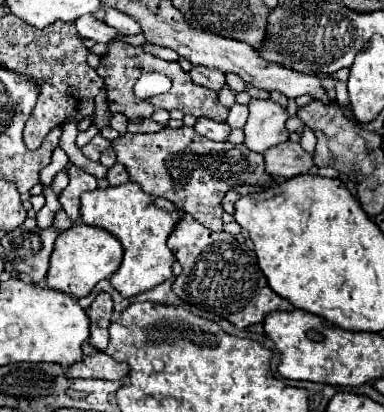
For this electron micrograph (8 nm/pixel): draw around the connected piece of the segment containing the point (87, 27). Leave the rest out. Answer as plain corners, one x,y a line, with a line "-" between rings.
81,16
81,18
75,20
75,26
77,26
77,32
79,32
81,38
91,38
95,42
107,44
117,36
117,32
111,26
97,20
95,16

